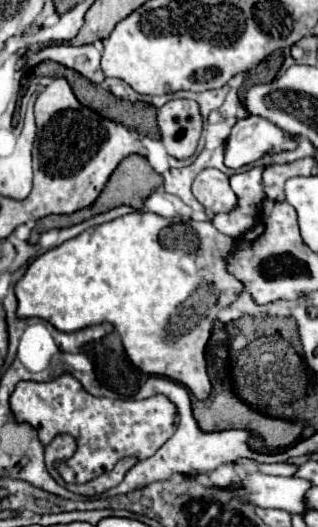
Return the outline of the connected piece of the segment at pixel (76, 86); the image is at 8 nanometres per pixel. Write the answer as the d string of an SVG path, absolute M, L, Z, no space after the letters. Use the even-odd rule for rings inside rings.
M44 61L40 65L34 67L34 73L36 75L50 75L50 77L64 77L66 81L70 81L70 87L74 89L74 95L78 97L78 101L82 101L82 105L86 105L88 109L94 109L96 113L100 113L102 117L106 119L114 119L118 123L126 123L130 129L142 133L142 135L148 135L148 137L154 137L158 139L158 131L156 131L156 109L148 103L130 103L130 101L122 101L122 99L116 99L112 93L100 89L98 85L94 85L92 81L88 81L86 77L82 77L80 73L60 65L60 63L54 63L54 61Z

